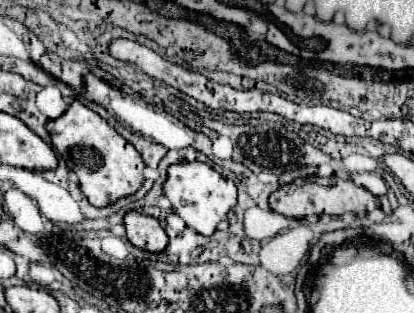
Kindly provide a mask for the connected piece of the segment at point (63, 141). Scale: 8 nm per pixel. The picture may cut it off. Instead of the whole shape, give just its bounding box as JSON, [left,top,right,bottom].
[46,99,144,207]

